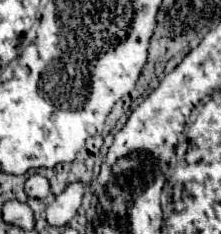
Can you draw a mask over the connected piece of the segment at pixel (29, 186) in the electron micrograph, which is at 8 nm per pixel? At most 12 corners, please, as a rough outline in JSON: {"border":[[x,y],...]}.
{"border":[[32,174],[24,190],[30,198],[46,198],[48,178]]}

